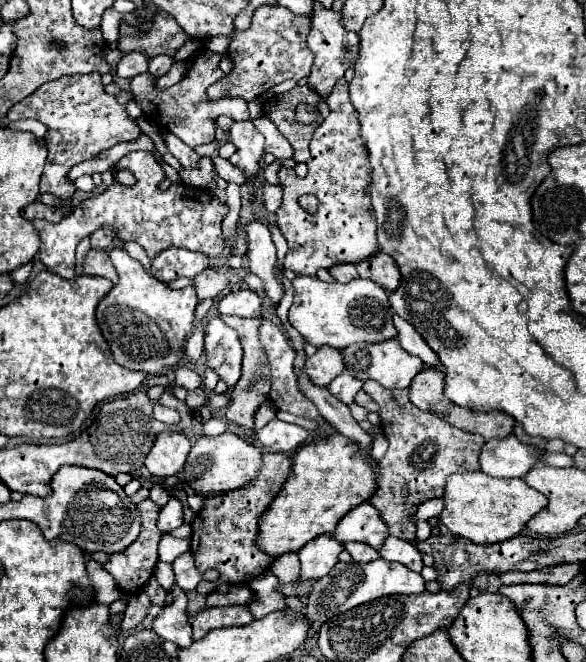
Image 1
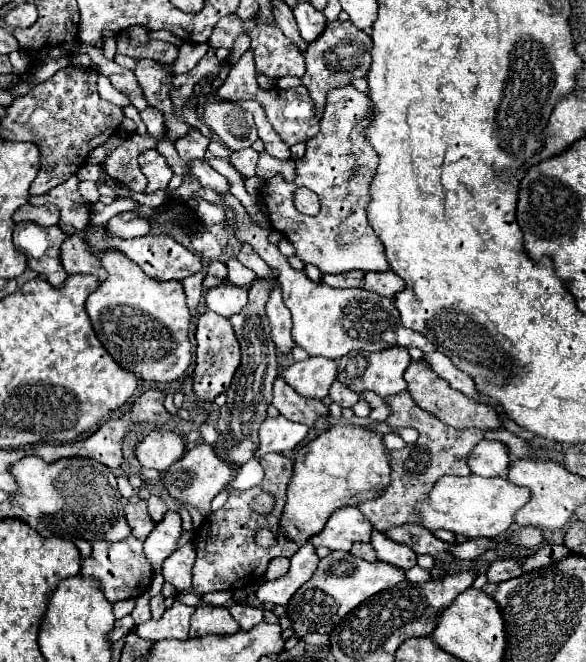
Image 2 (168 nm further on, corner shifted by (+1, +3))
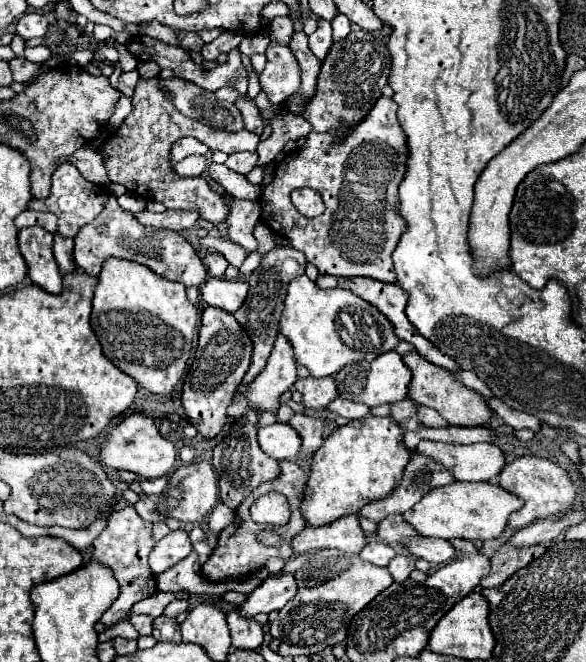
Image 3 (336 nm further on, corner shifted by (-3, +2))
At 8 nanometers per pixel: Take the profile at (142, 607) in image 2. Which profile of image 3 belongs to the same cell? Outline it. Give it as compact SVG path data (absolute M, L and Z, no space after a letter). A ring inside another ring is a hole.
M132 616L130 622L138 630L138 634L150 634L152 632L152 618L150 616Z

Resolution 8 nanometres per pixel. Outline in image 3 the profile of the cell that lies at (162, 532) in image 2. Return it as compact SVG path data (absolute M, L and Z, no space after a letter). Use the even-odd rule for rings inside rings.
M170 530L150 552L150 568L160 574L192 552L192 542L186 530Z

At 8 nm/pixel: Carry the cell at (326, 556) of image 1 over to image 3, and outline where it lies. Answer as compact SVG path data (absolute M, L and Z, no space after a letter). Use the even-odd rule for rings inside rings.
M294 574L270 576L248 596L248 600L240 606L240 612L250 618L254 618L258 612L264 614L278 612L288 600L292 600L294 594L296 594Z

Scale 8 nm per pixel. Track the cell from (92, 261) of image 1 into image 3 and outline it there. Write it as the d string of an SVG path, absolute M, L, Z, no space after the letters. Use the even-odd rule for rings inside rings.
M58 232L54 234L54 258L58 262L58 268L62 274L70 274L70 272L80 272L80 268L76 268L74 262L74 240L72 238L64 238Z

